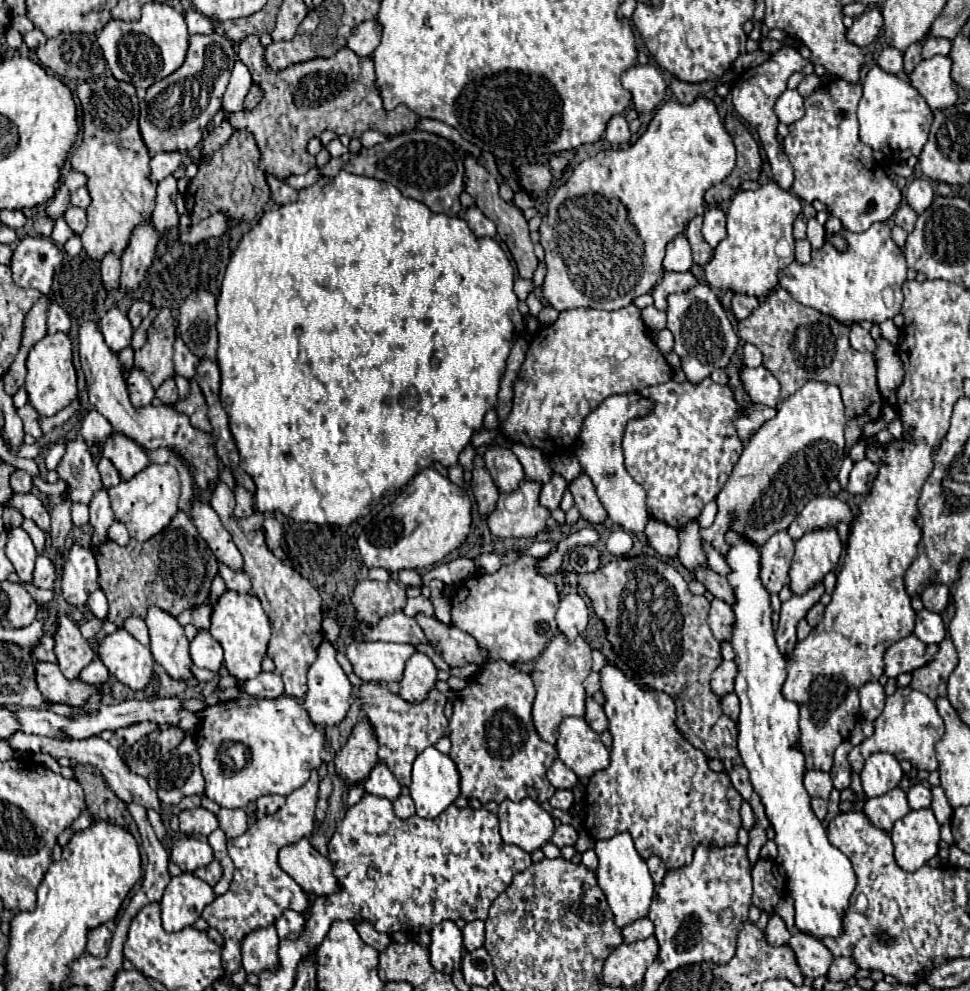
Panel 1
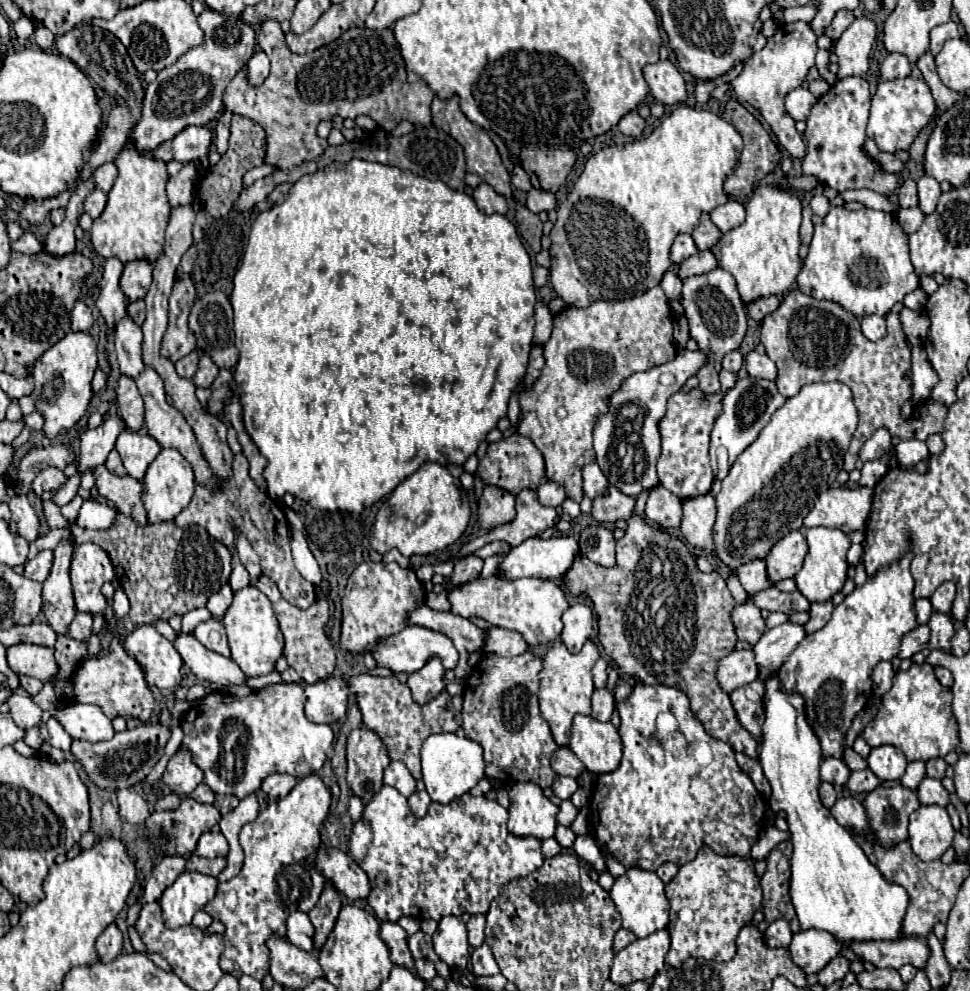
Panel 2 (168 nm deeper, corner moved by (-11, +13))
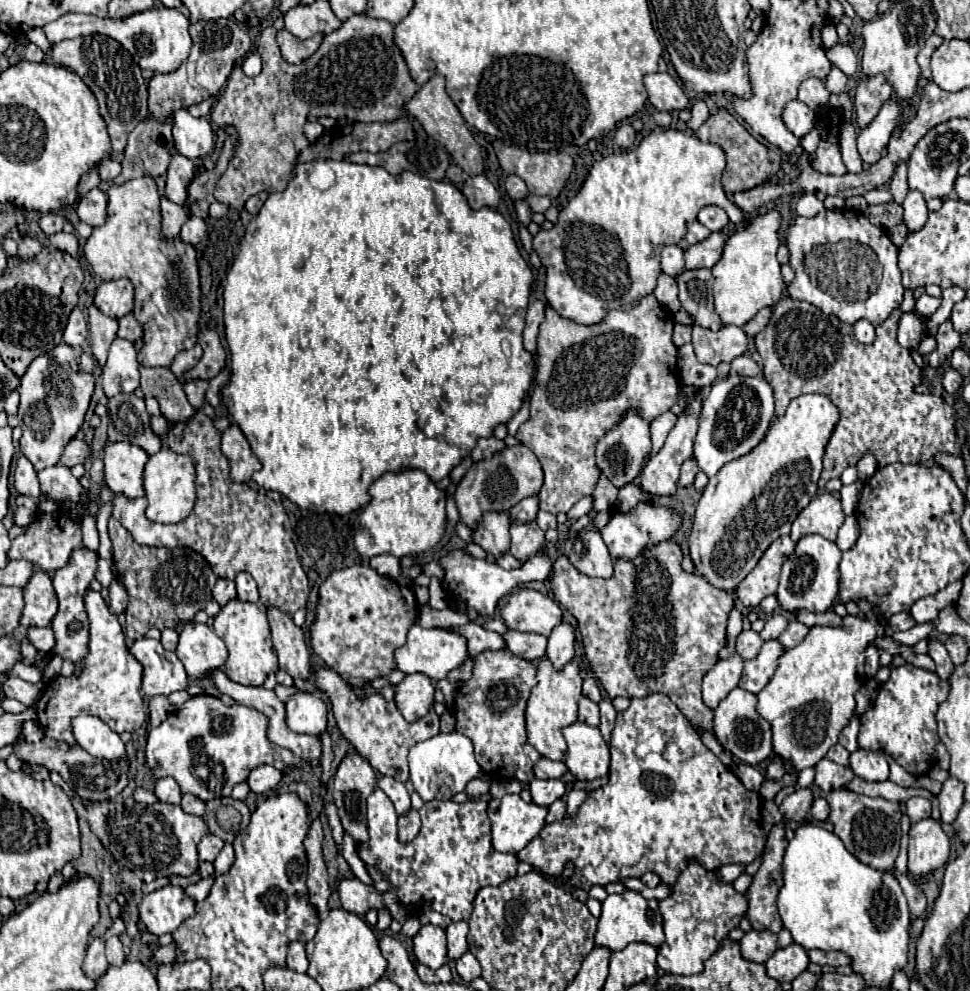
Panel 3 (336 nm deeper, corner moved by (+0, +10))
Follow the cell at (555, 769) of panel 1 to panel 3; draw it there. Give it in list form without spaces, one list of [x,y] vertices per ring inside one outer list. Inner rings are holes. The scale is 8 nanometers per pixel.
[[[541,757],[537,763],[535,763],[535,777],[537,779],[559,779],[563,773],[567,771],[565,763],[559,763],[559,761],[549,761],[545,757]]]

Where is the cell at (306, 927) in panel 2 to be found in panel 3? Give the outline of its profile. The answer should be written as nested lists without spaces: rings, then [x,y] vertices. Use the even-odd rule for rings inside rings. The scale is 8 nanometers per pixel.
[[[295,941],[293,945],[289,945],[287,967],[297,973],[307,973],[307,955],[305,955],[305,945],[301,941]]]

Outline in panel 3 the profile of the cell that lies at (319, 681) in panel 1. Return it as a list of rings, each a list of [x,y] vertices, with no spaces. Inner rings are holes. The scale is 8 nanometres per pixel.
[[[303,691],[285,703],[285,721],[293,733],[319,735],[327,727],[327,707],[321,697]]]

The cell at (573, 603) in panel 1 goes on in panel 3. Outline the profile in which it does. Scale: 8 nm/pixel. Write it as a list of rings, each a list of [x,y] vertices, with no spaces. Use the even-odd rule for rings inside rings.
[[[561,623],[553,629],[549,635],[547,645],[547,659],[553,663],[557,671],[561,671],[571,659],[573,659],[573,645],[575,645],[575,633],[569,623]]]

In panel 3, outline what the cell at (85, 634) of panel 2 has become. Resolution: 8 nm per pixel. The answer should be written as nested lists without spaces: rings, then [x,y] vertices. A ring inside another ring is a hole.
[[[29,627],[27,629],[27,639],[43,653],[49,653],[53,649],[53,631],[47,629],[47,627],[43,627],[43,629]]]

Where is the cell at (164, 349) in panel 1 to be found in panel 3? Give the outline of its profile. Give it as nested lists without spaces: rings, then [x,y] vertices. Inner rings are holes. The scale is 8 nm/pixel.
[[[139,177],[125,185],[113,185],[109,191],[107,223],[93,229],[83,251],[95,275],[103,281],[127,277],[135,287],[135,319],[143,327],[143,347],[137,361],[143,367],[169,367],[175,355],[191,349],[199,335],[201,317],[201,289],[197,271],[197,251],[183,243],[181,237],[165,239],[161,233],[159,191],[151,177]],[[135,265],[151,267],[141,271],[139,283]]]

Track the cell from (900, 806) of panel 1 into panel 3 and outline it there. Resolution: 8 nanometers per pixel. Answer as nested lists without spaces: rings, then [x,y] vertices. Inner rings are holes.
[[[849,789],[831,791],[825,799],[831,809],[827,821],[833,823],[833,833],[843,841],[847,851],[873,869],[881,869],[881,871],[893,869],[901,841],[899,805],[893,801],[885,801],[883,797],[867,797],[853,793]]]

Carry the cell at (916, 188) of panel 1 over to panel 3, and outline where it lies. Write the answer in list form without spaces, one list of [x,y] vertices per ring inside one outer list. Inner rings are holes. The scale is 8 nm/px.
[[[909,191],[907,197],[905,197],[905,201],[903,201],[903,209],[905,209],[905,219],[903,219],[903,223],[907,225],[909,233],[919,231],[919,229],[927,223],[929,211],[927,211],[927,203],[925,203],[925,199],[921,197],[921,193]]]

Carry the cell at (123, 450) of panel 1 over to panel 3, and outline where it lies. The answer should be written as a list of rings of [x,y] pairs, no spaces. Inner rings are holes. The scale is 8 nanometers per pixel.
[[[129,441],[107,445],[103,451],[105,461],[105,483],[115,495],[137,499],[145,495],[143,489],[143,467],[149,455]]]

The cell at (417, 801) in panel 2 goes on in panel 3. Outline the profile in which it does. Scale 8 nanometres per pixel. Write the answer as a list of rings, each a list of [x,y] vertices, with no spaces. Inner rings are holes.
[[[411,809],[405,817],[399,817],[399,841],[409,843],[419,835],[421,829],[421,819],[415,809]]]

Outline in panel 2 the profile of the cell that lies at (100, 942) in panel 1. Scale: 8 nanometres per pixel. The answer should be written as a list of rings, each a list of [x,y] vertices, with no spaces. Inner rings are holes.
[[[112,922],[96,940],[96,952],[100,956],[102,962],[110,962],[112,958],[116,958],[122,950],[122,932],[118,930],[118,926]]]

